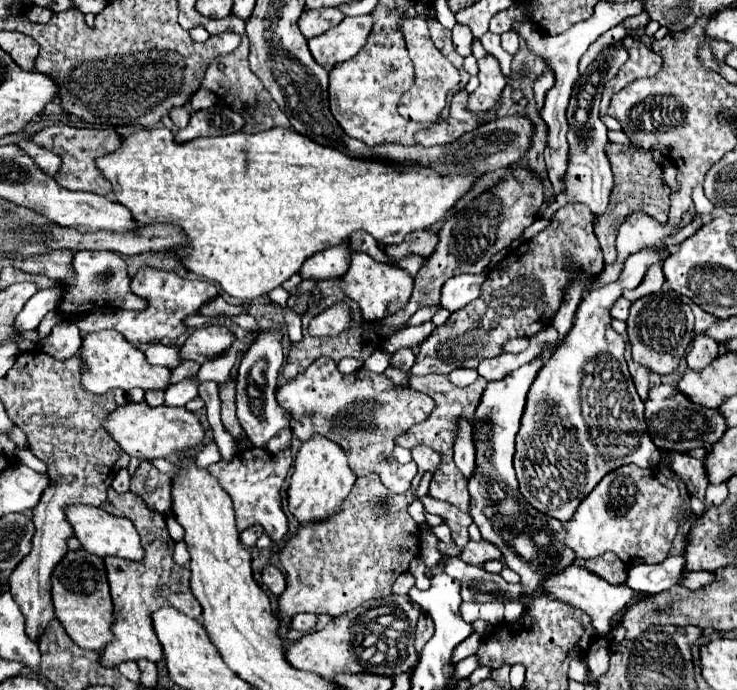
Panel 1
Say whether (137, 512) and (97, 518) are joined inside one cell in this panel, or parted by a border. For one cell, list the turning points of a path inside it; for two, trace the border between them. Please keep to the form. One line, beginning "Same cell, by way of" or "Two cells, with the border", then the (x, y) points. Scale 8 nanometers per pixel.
Two cells, with the border (100, 505), (101, 509), (105, 509), (111, 515), (126, 517), (133, 522), (135, 529), (139, 532), (144, 551)

